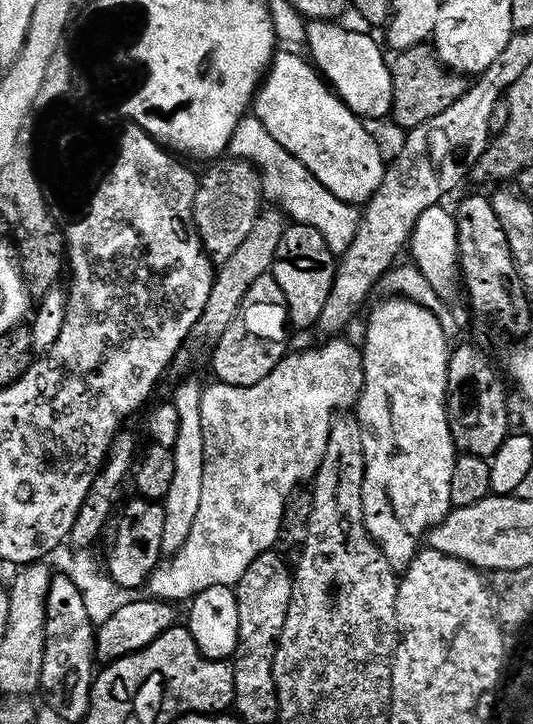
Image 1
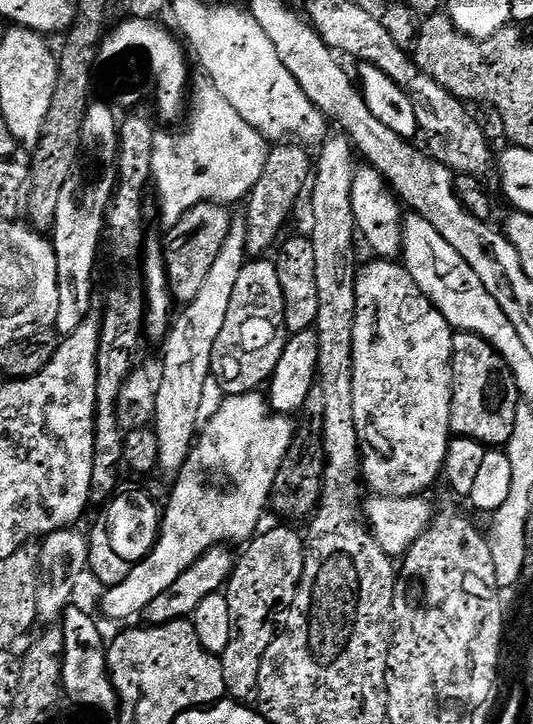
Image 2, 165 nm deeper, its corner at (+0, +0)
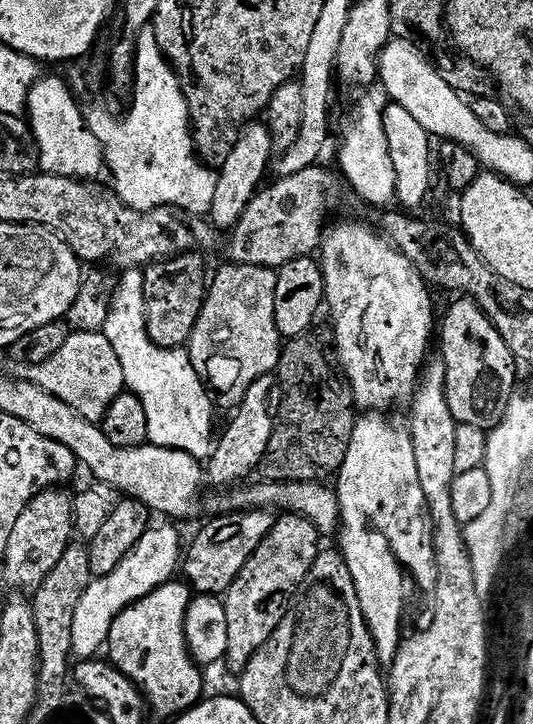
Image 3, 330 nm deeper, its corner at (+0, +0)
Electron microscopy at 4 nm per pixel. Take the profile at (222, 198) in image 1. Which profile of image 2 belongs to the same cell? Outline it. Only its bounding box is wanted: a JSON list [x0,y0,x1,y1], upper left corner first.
[166,204,233,306]

